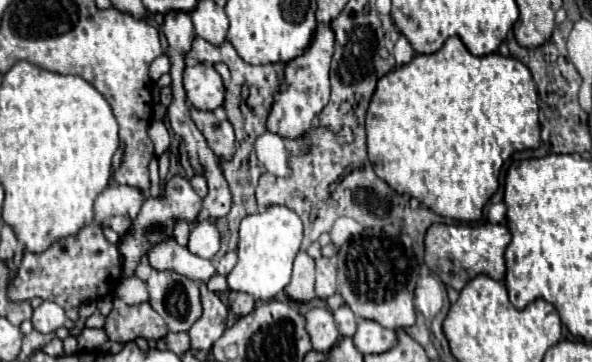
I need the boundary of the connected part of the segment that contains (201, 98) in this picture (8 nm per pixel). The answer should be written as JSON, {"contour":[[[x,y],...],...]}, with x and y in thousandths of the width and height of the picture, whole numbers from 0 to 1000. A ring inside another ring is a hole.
{"contour":[[[355,177],[314,182],[311,249],[318,282],[334,304],[365,304],[378,282],[378,232]]]}

